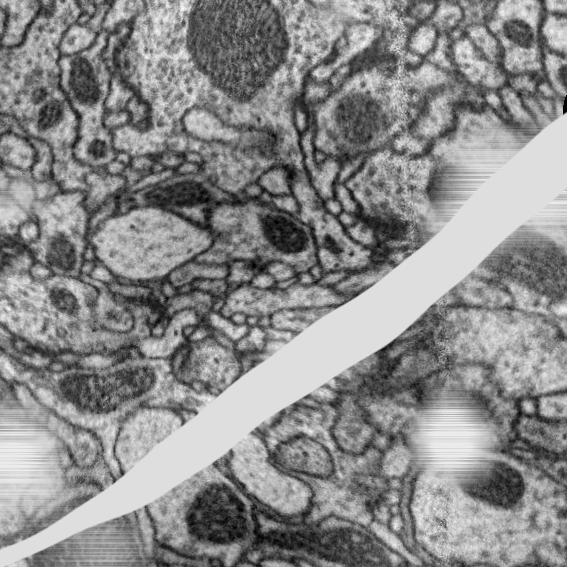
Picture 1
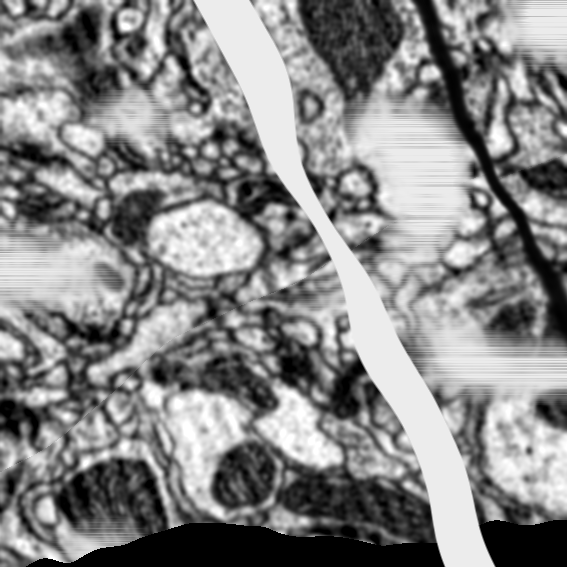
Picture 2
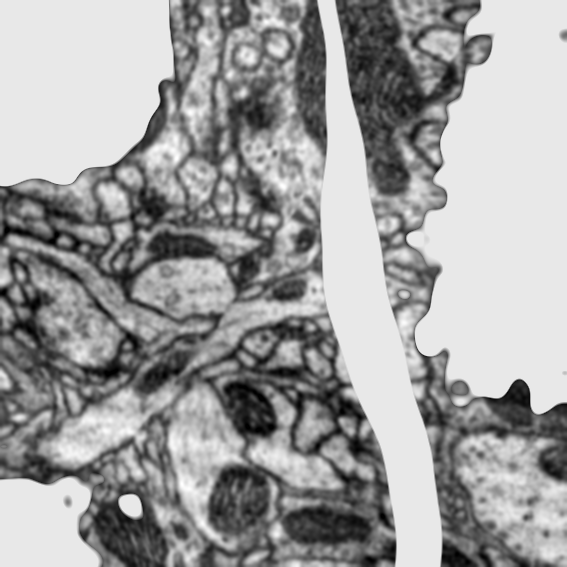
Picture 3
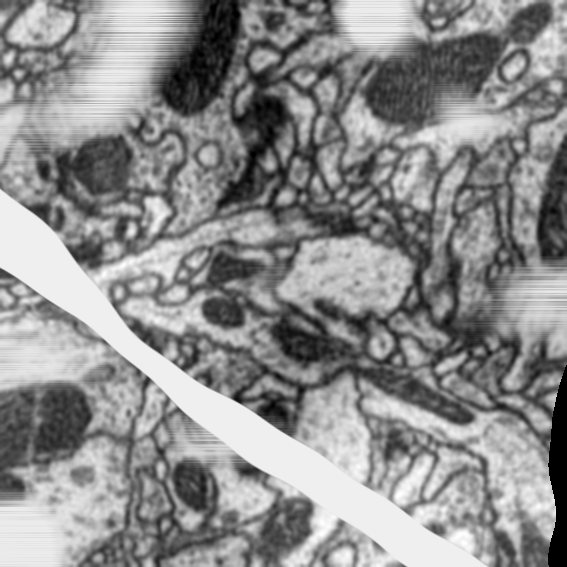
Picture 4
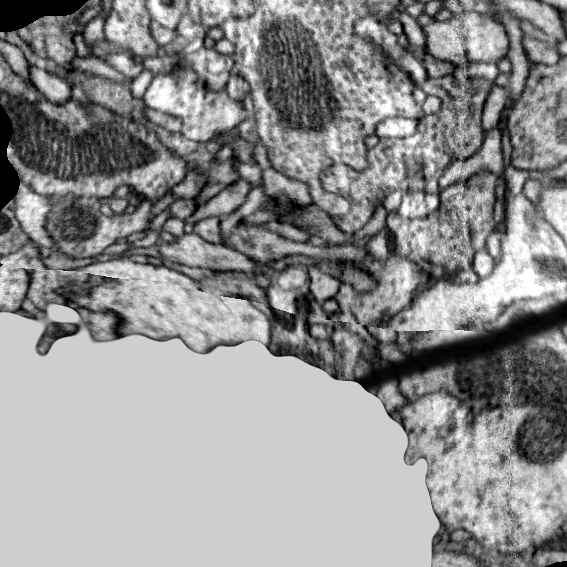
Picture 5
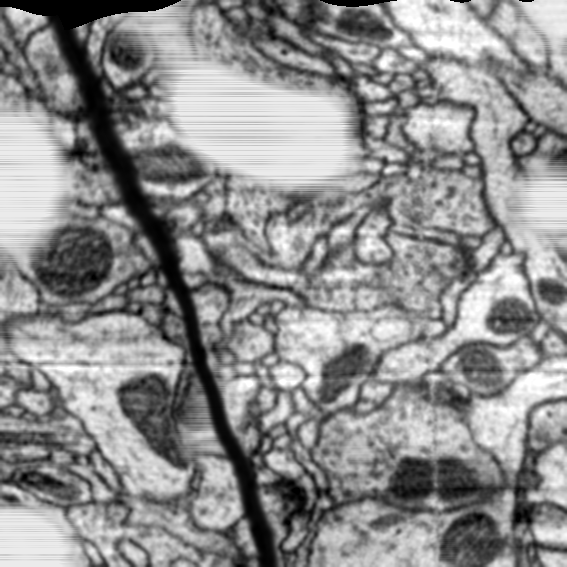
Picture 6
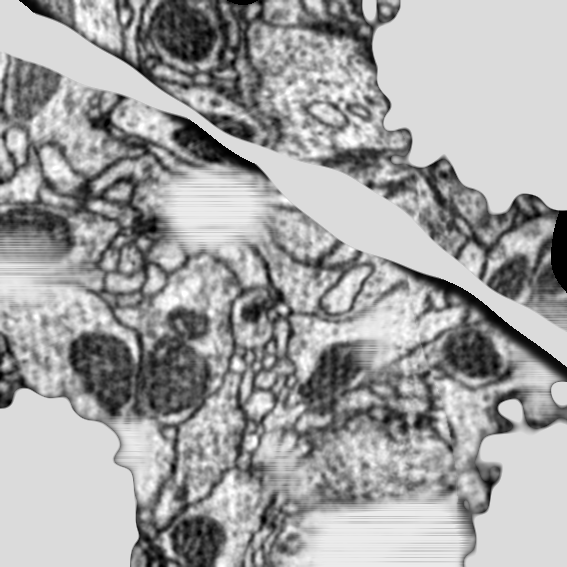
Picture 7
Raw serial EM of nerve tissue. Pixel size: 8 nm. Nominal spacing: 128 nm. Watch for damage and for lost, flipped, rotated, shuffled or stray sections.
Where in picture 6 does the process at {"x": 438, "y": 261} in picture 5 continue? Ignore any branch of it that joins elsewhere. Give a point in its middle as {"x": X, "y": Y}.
{"x": 422, "y": 268}

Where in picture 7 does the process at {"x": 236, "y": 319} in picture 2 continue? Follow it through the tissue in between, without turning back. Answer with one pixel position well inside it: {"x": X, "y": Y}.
{"x": 208, "y": 444}

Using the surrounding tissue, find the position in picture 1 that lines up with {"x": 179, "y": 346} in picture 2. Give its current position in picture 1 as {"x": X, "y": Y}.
{"x": 106, "y": 362}

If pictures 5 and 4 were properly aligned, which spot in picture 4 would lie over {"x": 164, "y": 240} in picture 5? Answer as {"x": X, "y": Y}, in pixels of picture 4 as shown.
{"x": 337, "y": 208}

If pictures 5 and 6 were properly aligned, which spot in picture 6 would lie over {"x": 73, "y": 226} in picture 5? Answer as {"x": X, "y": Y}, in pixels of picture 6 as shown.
{"x": 70, "y": 266}

